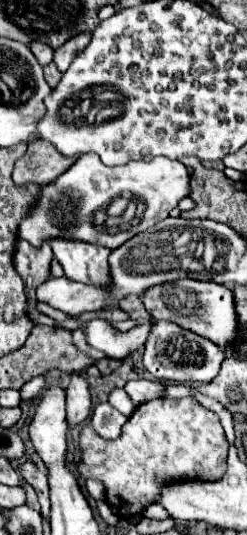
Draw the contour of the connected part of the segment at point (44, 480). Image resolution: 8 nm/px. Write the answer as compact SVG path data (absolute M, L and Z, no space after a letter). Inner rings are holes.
M26 460L22 466L22 474L24 478L34 486L36 494L38 494L38 500L40 500L40 506L42 506L42 516L48 518L50 516L50 488L48 488L48 476L42 474L36 464L32 460Z

